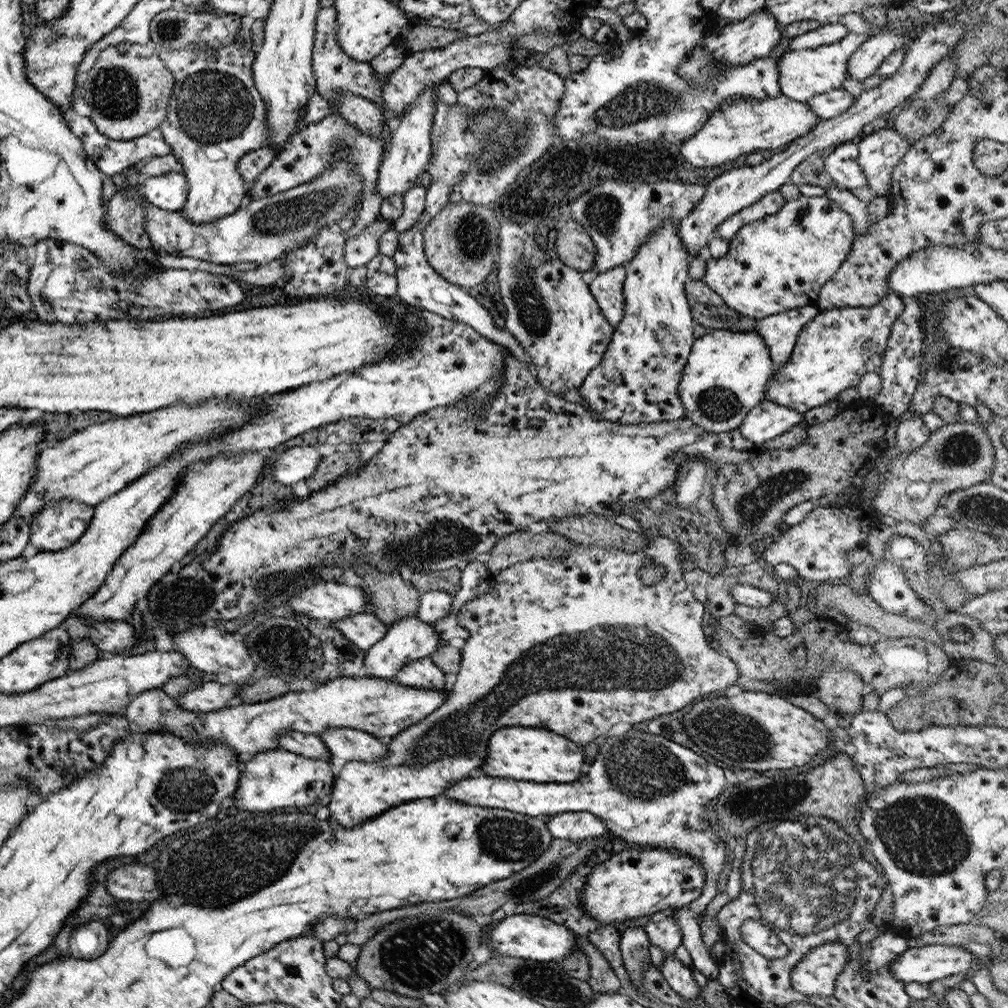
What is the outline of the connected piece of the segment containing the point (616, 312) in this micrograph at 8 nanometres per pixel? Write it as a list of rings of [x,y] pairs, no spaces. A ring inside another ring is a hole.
[[[614,267],[590,278],[589,289],[594,295],[602,315],[614,328],[622,321],[625,296],[623,293],[626,269]]]

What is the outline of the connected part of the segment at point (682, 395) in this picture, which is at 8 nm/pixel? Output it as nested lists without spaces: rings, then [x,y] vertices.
[[[756,329],[750,332],[707,330],[693,342],[679,382],[679,399],[685,417],[716,434],[738,429],[748,411],[765,400],[767,386],[776,370],[767,344]]]

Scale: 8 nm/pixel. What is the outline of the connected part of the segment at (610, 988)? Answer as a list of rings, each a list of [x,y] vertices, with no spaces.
[[[576,935],[576,942],[580,950],[589,958],[589,977],[587,981],[594,993],[614,994],[621,992],[621,980],[603,957],[603,954],[596,949],[596,946],[588,942],[588,938]]]

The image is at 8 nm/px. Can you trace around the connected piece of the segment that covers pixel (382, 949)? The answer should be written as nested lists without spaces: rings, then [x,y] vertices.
[[[434,912],[434,916],[420,918],[402,918],[386,924],[366,944],[361,947],[359,957],[353,967],[357,976],[361,976],[369,986],[390,990],[402,996],[421,998],[430,993],[442,993],[464,978],[467,966],[474,960],[474,952],[481,946],[481,934],[486,925],[468,920],[458,912]]]

